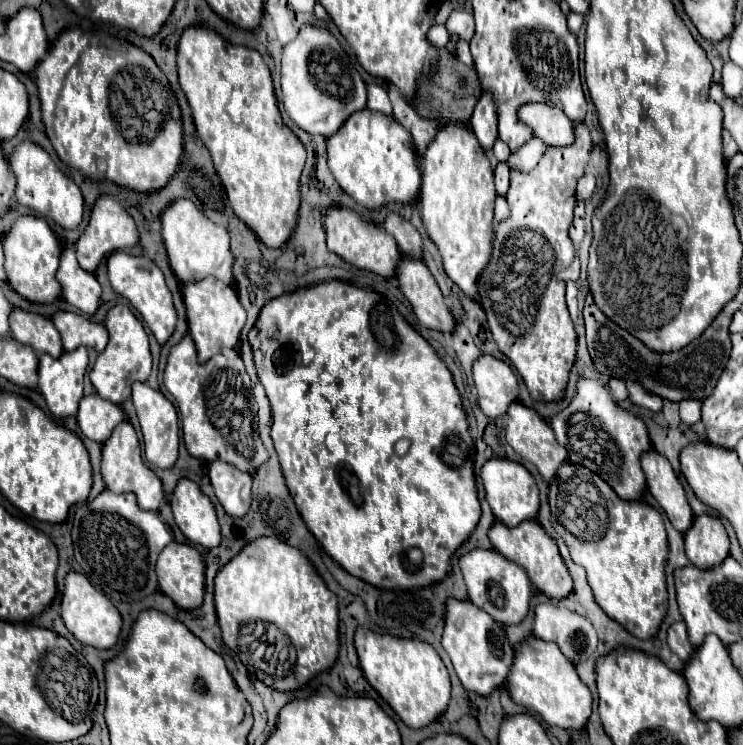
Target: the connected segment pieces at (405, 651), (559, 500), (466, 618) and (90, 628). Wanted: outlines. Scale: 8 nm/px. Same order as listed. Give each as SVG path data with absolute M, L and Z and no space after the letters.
M358 627L354 645L368 683L408 727L422 729L446 711L450 701L448 669L430 643L392 635L378 635L366 627Z
M566 461L560 467L560 473L550 483L550 509L554 529L562 535L564 543L568 545L572 561L586 569L590 589L602 611L610 619L618 621L632 635L640 639L654 637L668 611L664 571L668 559L668 543L662 515L642 501L622 501L612 489L608 489L608 483L604 483L598 475L570 461Z
M448 599L442 647L446 649L464 689L474 691L482 697L488 697L494 689L506 683L506 677L514 663L514 649L504 633L504 627L492 621L490 615L486 615L470 601Z
M70 571L66 575L66 585L64 585L64 597L62 597L62 619L68 627L68 631L84 645L96 647L96 649L110 649L118 641L120 629L122 629L122 617L118 609L100 593L92 587L92 583L80 575Z

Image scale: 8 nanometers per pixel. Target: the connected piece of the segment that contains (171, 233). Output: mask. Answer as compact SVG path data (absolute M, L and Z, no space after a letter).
M178 199L176 203L172 203L172 207L168 207L168 211L164 211L162 235L164 235L170 267L182 283L198 283L208 275L216 275L228 285L234 283L234 275L232 275L234 255L230 251L228 231L212 223L204 213L200 213L190 199Z

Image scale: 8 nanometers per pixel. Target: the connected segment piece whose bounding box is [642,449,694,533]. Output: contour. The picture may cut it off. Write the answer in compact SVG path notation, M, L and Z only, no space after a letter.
M650 449L648 453L642 455L642 469L646 473L650 493L660 503L660 507L666 511L670 523L680 533L688 531L692 527L694 513L688 505L686 491L682 483L678 481L668 459L664 459L660 453Z

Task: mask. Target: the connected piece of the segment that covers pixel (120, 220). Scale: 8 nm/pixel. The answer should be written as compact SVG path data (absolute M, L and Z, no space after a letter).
M102 195L90 215L90 221L86 225L86 231L82 233L82 237L76 241L76 253L78 253L78 263L84 271L94 273L100 265L100 261L110 255L112 251L118 249L130 249L138 243L138 229L134 219L128 215L128 211L110 195Z

